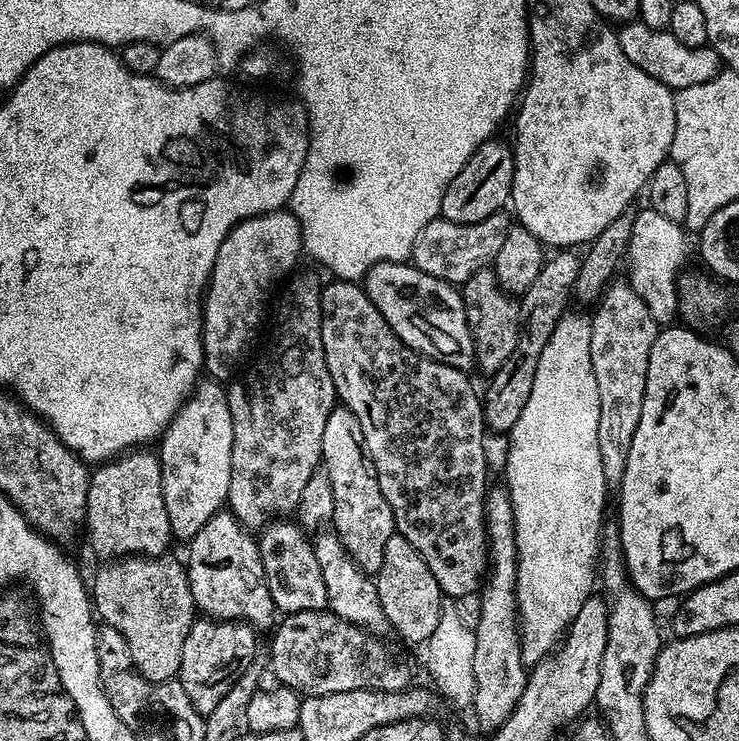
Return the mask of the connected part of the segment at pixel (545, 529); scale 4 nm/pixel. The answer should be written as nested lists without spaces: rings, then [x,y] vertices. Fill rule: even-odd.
[[[571,312],[561,316],[554,334],[550,334],[550,342],[546,342],[546,350],[542,350],[542,358],[538,358],[534,390],[530,390],[526,410],[522,410],[512,427],[509,460],[502,473],[503,479],[508,479],[506,487],[516,519],[518,631],[522,637],[522,658],[528,666],[543,660],[561,643],[570,622],[574,622],[574,614],[593,595],[592,583],[595,585],[598,580],[600,537],[606,523],[604,499],[610,492],[610,485],[602,474],[602,453],[598,450],[600,399],[590,362],[592,322],[587,315]]]

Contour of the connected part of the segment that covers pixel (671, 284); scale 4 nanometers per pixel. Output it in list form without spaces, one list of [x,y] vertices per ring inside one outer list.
[[[644,206],[636,212],[634,230],[628,243],[626,280],[635,288],[642,302],[646,302],[650,314],[660,326],[671,325],[675,321],[672,319],[678,316],[678,281],[682,276],[680,267],[688,256],[687,238],[685,229],[677,221],[658,214],[658,210],[651,206]]]

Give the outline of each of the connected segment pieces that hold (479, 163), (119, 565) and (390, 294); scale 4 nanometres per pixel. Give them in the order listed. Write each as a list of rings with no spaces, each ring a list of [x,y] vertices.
[[[493,138],[486,141],[458,170],[458,178],[446,186],[446,194],[442,194],[440,216],[455,224],[473,224],[482,222],[482,218],[490,218],[490,214],[501,211],[512,199],[512,179],[514,178],[514,151]]]
[[[172,554],[163,556],[126,556],[123,558],[113,559],[111,562],[104,562],[100,569],[96,572],[96,577],[90,580],[90,595],[94,601],[94,612],[103,623],[114,626],[114,630],[118,630],[118,634],[122,634],[122,638],[126,638],[126,646],[130,646],[130,654],[136,669],[140,671],[140,675],[146,680],[153,682],[168,682],[179,673],[182,666],[182,646],[186,646],[186,634],[190,634],[192,624],[198,619],[198,609],[194,598],[190,594],[190,582],[188,581],[188,569],[183,563],[180,564],[172,557]]]
[[[388,260],[365,274],[362,287],[403,344],[455,368],[468,370],[475,365],[476,346],[466,322],[464,298],[453,285],[418,270],[411,262]]]

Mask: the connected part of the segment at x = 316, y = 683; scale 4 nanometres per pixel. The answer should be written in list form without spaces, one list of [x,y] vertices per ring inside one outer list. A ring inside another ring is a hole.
[[[330,610],[290,612],[283,619],[271,633],[272,649],[268,652],[268,660],[272,663],[273,674],[277,676],[275,679],[305,697],[366,689],[402,691],[413,683],[411,670],[380,641],[379,635],[369,632],[367,628],[359,628],[358,625],[335,616]]]

